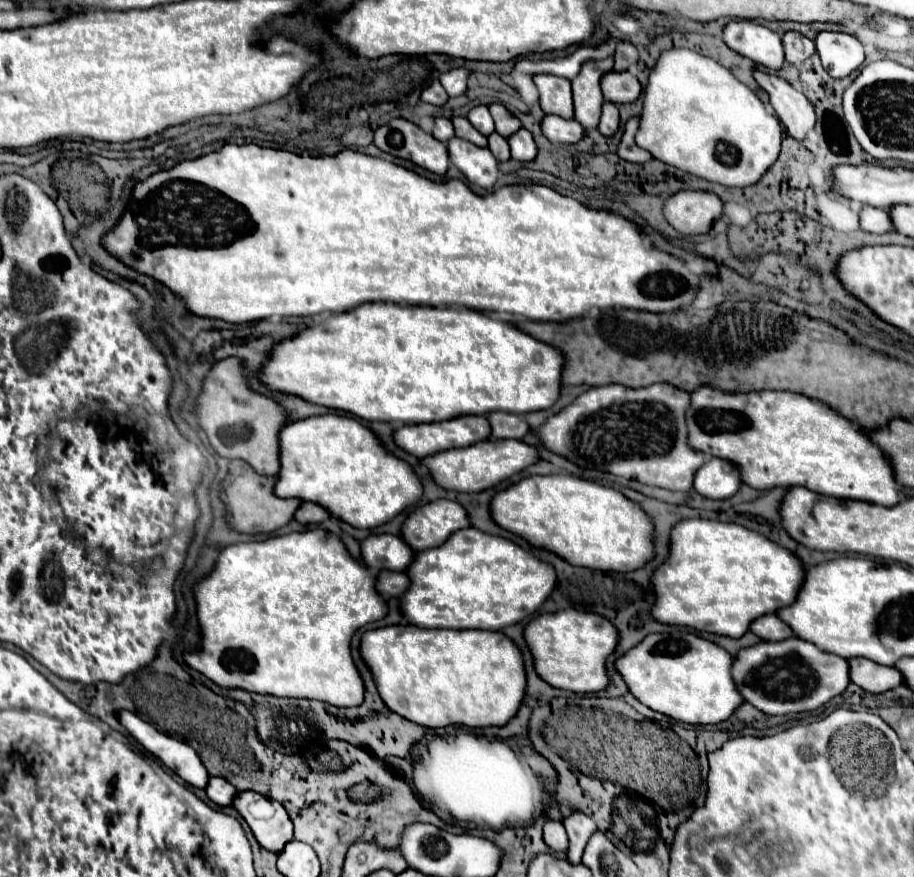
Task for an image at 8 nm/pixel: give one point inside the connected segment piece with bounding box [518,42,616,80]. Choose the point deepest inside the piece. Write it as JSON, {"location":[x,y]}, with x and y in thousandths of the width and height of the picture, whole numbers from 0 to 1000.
{"location":[620,76]}

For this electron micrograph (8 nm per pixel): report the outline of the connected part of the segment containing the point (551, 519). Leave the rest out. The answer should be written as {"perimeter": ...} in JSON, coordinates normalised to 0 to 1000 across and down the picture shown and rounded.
{"perimeter":[[[580,543],[560,552],[538,568],[538,591],[556,607],[608,629],[626,645],[691,652],[716,636],[713,588],[681,561],[628,543]]]}

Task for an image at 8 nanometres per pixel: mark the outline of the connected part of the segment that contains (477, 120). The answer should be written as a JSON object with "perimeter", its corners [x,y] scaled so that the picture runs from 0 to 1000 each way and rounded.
{"perimeter":[[[519,121],[512,128],[512,137],[516,139],[516,144],[521,144],[521,148],[525,148],[532,155],[540,151],[540,139],[538,139],[538,132],[536,132],[534,121]]]}

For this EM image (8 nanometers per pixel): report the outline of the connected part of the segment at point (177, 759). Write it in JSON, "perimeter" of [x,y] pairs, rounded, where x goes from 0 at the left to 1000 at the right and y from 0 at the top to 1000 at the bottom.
{"perimeter":[[[131,810],[129,821],[147,844],[151,844],[162,857],[166,857],[171,864],[175,864],[199,889],[204,889],[206,894],[210,894],[214,899],[225,896],[228,880],[221,873],[217,860],[208,851],[204,851],[201,846],[195,846],[195,844],[173,835],[168,828],[158,823],[147,812]]]}

